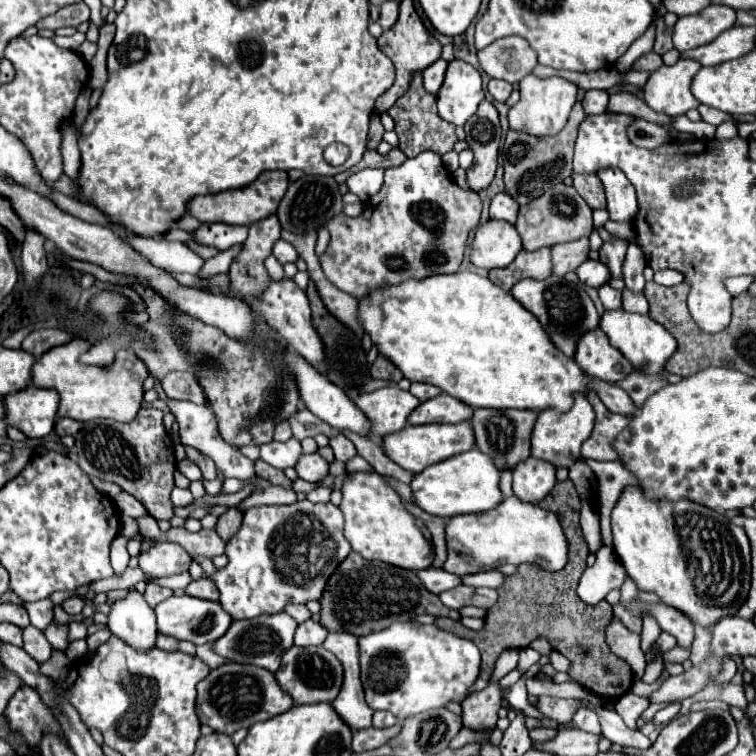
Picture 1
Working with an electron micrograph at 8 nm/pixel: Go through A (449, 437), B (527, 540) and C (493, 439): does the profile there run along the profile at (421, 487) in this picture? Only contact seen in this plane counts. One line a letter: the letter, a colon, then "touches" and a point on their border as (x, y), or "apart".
A: touches (444, 459)
B: touches (477, 512)
C: touches (490, 458)

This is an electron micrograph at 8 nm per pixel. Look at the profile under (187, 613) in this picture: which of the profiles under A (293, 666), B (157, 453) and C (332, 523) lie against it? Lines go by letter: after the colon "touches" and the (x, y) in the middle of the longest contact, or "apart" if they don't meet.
A: apart
B: apart
C: touches (225, 610)

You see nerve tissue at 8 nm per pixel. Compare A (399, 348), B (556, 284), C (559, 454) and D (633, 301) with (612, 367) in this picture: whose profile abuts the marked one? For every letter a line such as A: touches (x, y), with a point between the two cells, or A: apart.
A: touches (580, 368)
B: touches (579, 337)
C: apart
D: apart

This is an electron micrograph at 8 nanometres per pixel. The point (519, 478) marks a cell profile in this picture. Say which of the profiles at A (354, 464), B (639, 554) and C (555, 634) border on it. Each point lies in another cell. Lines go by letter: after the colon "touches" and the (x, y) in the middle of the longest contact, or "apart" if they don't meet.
A: apart
B: apart
C: touches (548, 492)

